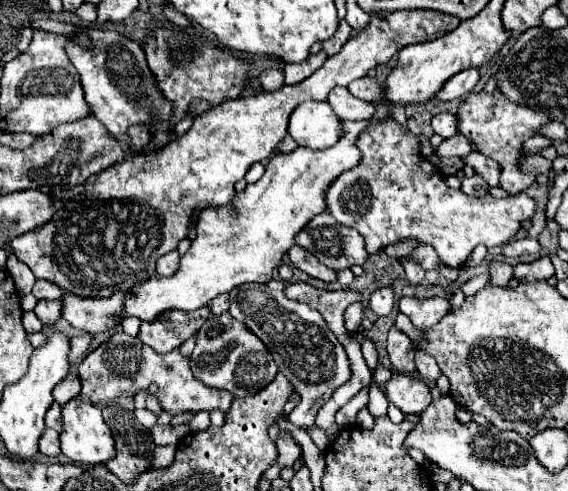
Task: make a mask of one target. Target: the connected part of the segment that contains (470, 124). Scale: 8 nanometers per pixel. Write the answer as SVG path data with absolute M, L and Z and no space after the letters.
M495 90L493 94L485 94L485 92L469 94L467 100L461 104L457 116L459 116L459 130L477 144L477 150L501 164L501 186L507 192L519 194L523 192L523 188L535 182L535 176L525 176L517 170L517 160L521 158L519 152L521 144L527 138L531 138L539 130L539 126L549 122L545 114L535 112L521 104L513 104L499 90Z

